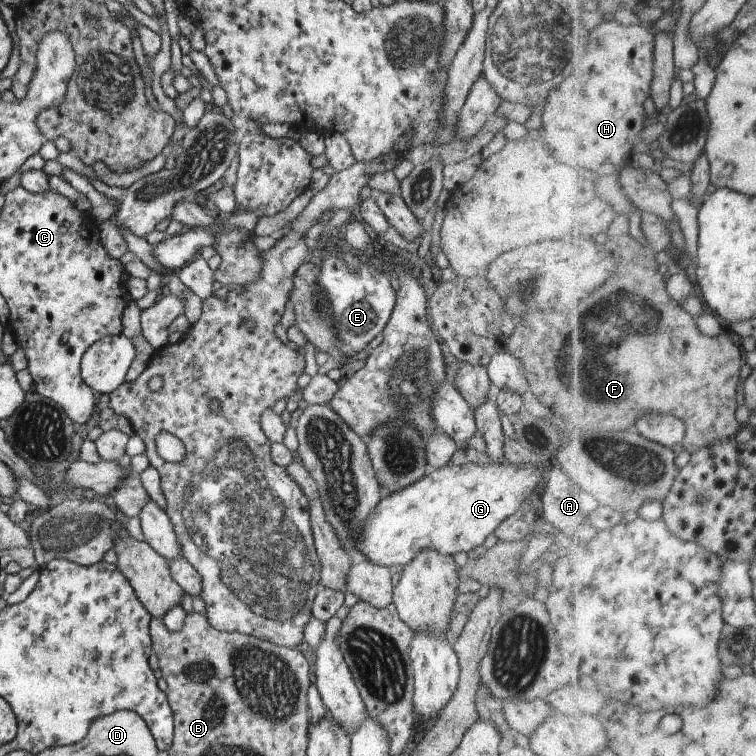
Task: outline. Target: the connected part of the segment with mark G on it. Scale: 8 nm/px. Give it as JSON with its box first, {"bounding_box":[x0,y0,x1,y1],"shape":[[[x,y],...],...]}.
{"bounding_box":[355,463,543,570],"shape":[[[453,463],[447,464],[439,470],[428,470],[417,482],[385,494],[369,512],[365,518],[359,538],[355,542],[355,549],[358,550],[369,564],[387,567],[394,570],[395,566],[405,566],[407,562],[413,560],[417,552],[423,548],[435,550],[445,556],[453,556],[457,552],[469,552],[475,546],[483,543],[488,534],[491,534],[499,526],[502,520],[511,516],[521,502],[527,502],[528,497],[533,492],[537,480],[541,476],[539,470],[543,467],[515,464],[463,464],[457,466]]]}

